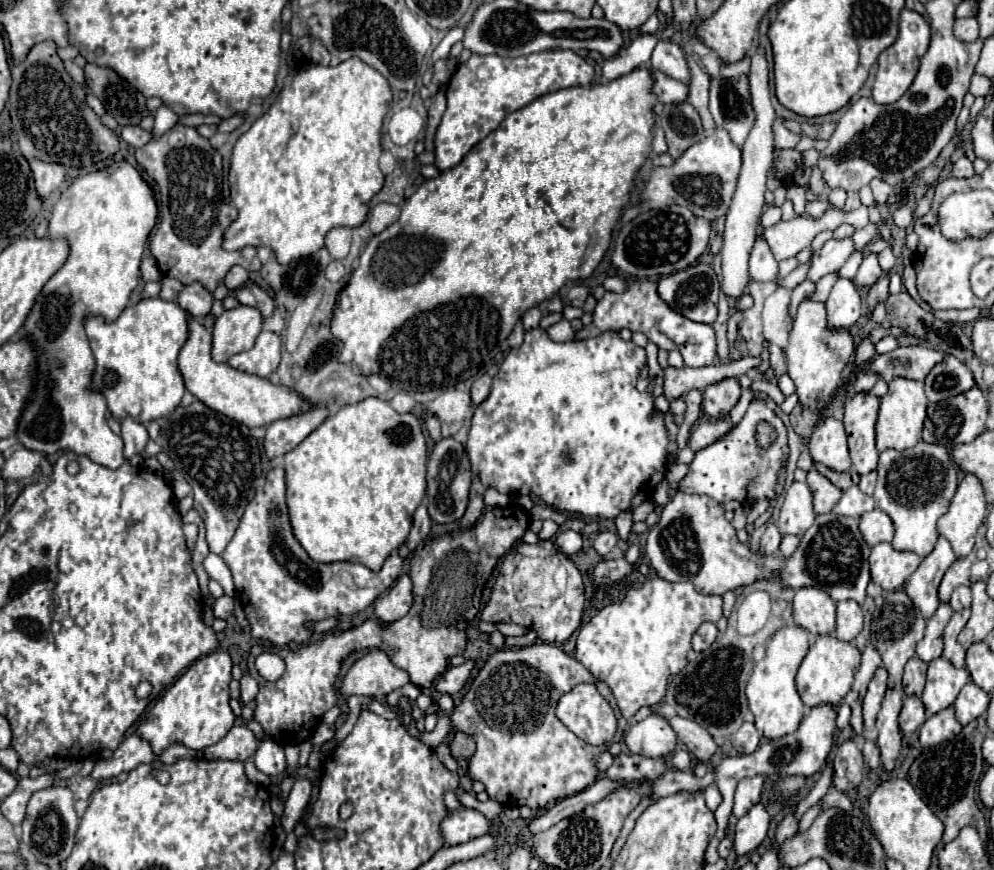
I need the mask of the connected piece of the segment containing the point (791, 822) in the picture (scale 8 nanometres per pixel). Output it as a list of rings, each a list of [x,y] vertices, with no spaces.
[[[790,806],[786,816],[784,816],[784,828],[776,830],[776,840],[774,840],[774,852],[778,850],[780,842],[784,842],[784,838],[790,838],[792,834],[798,832],[798,820],[796,820],[796,806]]]

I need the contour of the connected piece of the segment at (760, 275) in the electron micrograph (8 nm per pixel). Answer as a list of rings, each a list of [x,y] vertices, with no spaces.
[[[758,238],[752,248],[748,272],[750,280],[754,282],[770,282],[778,276],[778,262],[772,258],[772,252],[768,250],[764,238]]]

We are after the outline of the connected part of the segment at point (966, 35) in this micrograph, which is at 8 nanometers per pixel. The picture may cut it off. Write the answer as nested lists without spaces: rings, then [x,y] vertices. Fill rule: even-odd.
[[[958,18],[954,22],[954,36],[962,42],[974,42],[978,38],[978,20],[976,18]]]

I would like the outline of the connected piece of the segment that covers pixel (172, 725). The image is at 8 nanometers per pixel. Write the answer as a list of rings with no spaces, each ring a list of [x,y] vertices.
[[[214,652],[200,660],[196,660],[164,694],[162,698],[152,706],[152,710],[146,712],[146,718],[138,726],[138,734],[146,738],[156,754],[164,750],[164,746],[170,744],[184,744],[192,750],[202,750],[226,736],[226,732],[234,726],[234,712],[228,704],[230,692],[228,682],[232,660],[226,652]]]

